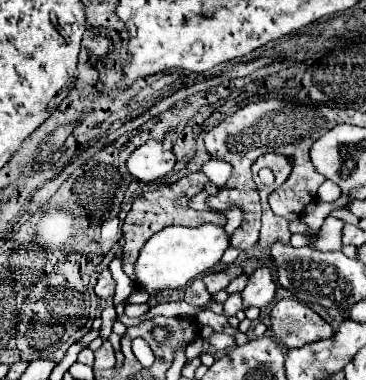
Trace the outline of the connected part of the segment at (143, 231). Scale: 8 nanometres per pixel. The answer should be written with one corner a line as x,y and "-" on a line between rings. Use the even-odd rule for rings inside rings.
191,173
175,183
169,183
169,185
161,185
159,189
155,191
147,191
143,195
139,195
135,201
133,201
133,207
131,211
127,213
125,217
125,223
123,223
123,237
125,237
125,245
123,245
123,271
128,277
135,283
134,275
134,263
139,255
139,249
141,245
151,237
155,235
157,231
165,229
165,227
171,227
171,225
183,225
183,227
199,227
199,225
205,225
205,223
215,223
217,215
215,213
203,213
203,211
195,211
189,207
189,199
195,197
199,191
205,189
205,185
209,183
209,179
205,177
205,173

